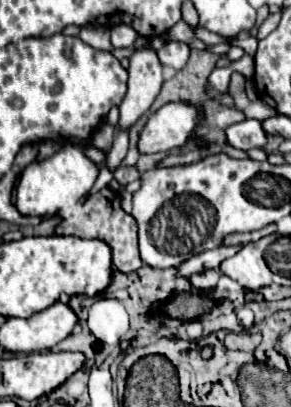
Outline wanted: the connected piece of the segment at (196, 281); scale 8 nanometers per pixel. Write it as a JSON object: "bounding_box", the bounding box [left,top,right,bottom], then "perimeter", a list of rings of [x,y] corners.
{"bounding_box":[191,269,219,291],"perimeter":[[[207,269],[203,273],[197,273],[197,275],[191,275],[191,285],[195,289],[201,289],[201,291],[209,291],[217,285],[217,279],[219,279],[219,273],[215,269]]]}

